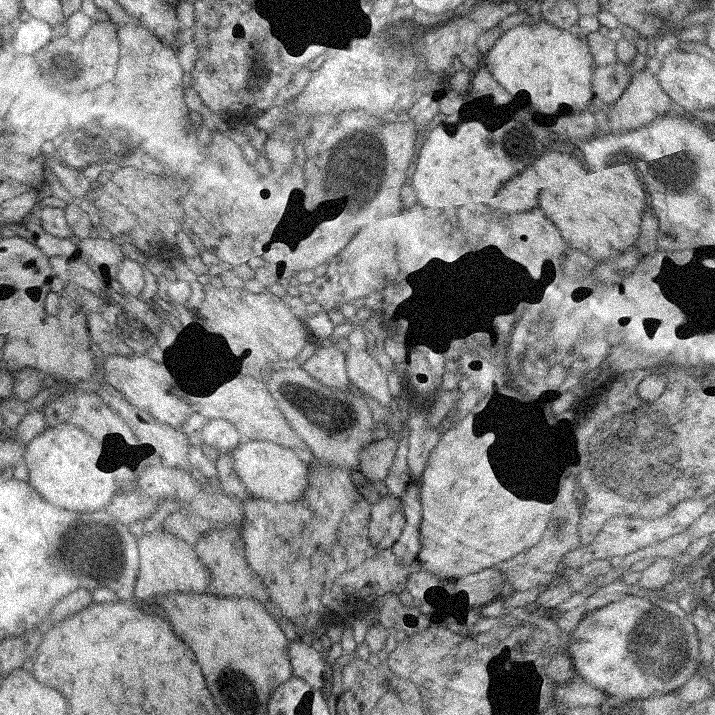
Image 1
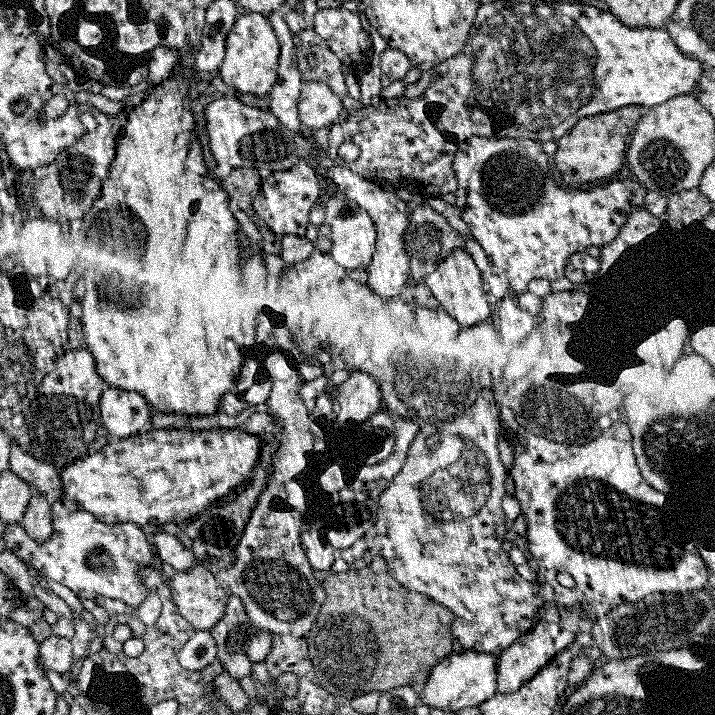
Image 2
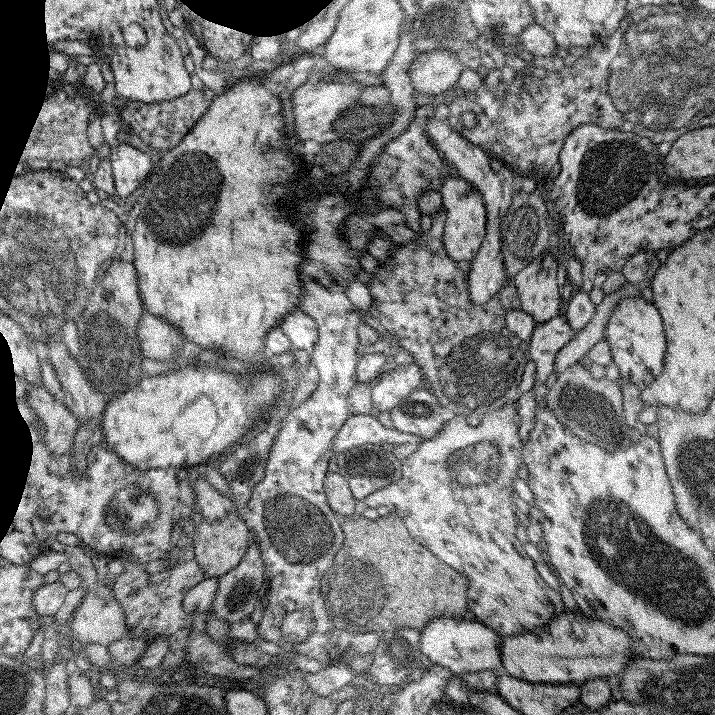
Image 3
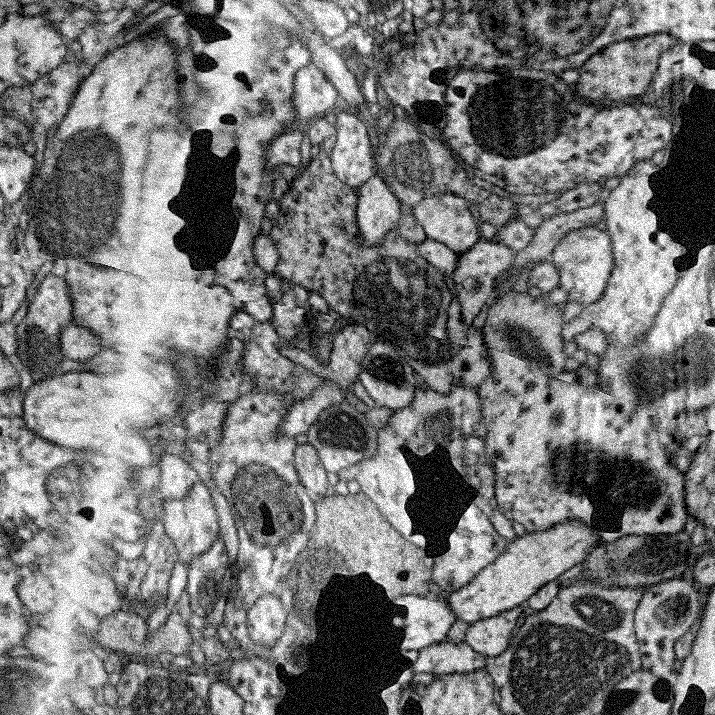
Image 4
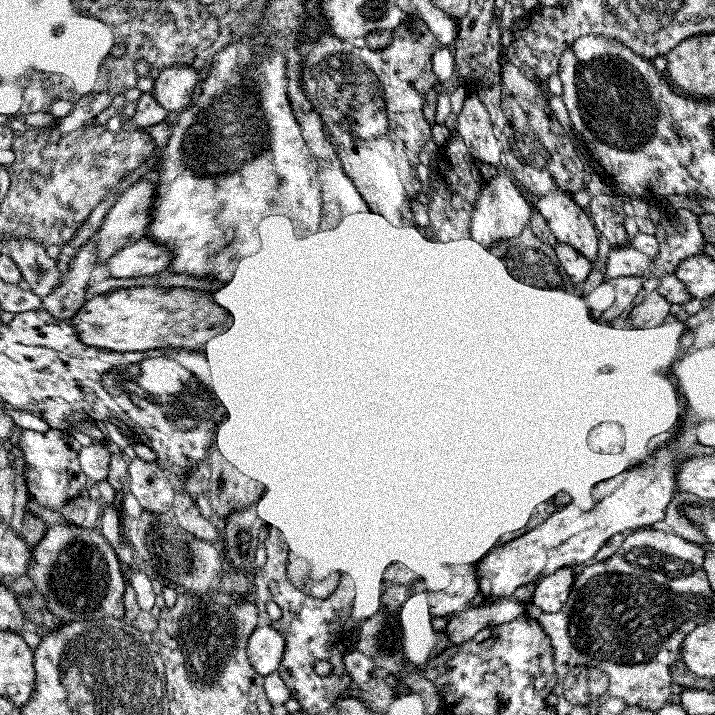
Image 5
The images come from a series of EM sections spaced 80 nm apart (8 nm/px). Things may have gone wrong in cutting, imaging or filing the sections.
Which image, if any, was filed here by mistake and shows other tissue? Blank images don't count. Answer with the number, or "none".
1

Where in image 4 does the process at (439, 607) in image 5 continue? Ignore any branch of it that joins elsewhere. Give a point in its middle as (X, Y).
(412, 623)

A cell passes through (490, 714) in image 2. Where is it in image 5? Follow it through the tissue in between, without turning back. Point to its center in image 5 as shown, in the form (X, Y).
(551, 593)

